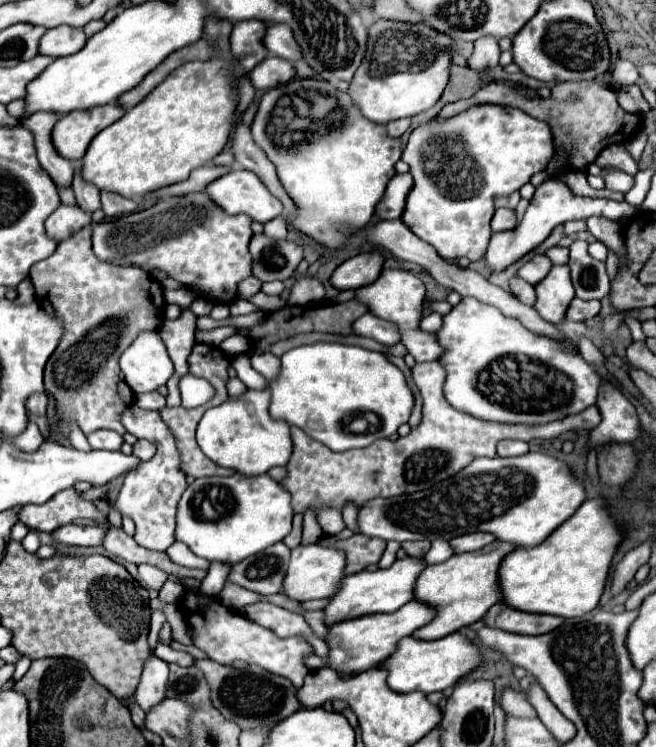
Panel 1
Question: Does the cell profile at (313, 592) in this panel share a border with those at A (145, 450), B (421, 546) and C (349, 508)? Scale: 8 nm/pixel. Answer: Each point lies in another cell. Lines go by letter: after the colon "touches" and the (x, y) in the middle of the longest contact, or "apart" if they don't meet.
A: apart
B: apart
C: apart

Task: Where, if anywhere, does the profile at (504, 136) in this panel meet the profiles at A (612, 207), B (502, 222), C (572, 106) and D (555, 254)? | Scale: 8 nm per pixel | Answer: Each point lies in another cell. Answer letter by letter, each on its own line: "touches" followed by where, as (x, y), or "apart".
A: touches (487, 245)
B: touches (491, 220)
C: touches (511, 107)
D: apart

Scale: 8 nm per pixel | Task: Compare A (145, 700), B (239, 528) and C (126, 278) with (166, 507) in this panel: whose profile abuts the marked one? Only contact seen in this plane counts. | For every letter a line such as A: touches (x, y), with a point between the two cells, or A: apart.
A: apart
B: touches (176, 512)
C: touches (122, 416)

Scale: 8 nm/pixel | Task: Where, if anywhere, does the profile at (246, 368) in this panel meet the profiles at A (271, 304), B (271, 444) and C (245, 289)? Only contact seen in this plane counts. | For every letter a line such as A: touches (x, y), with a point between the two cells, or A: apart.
A: apart
B: touches (256, 389)
C: apart

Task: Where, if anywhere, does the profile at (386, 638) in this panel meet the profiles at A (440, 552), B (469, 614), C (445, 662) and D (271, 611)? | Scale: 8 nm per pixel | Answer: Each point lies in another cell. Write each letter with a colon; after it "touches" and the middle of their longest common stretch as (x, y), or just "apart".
A: apart
B: touches (429, 605)
C: touches (397, 646)
D: touches (328, 649)

